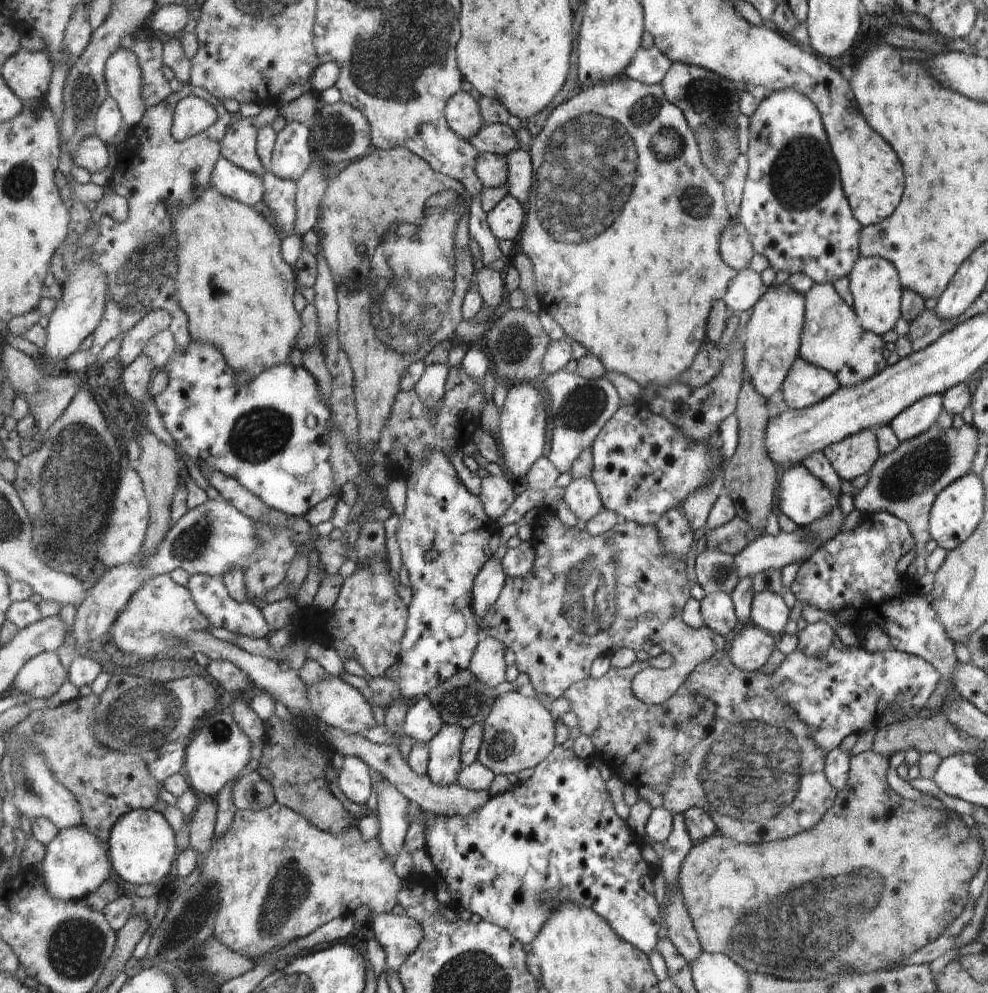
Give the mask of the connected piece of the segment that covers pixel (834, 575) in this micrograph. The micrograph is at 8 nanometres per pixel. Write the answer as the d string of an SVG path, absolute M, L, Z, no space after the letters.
M887 512L865 514L856 530L838 531L808 561L801 563L789 590L798 601L831 612L855 633L868 625L880 626L889 636L892 649L918 655L937 667L942 682L948 683L943 702L950 702L959 694L953 679L958 664L953 640L946 634L940 618L936 618L933 606L926 602L926 596L910 594L908 584L896 570L900 556L914 548L915 536L906 523Z

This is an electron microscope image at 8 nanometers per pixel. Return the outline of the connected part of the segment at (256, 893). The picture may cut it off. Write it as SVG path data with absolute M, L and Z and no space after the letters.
M276 801L256 811L238 810L226 836L213 840L201 875L214 880L221 895L216 937L238 954L256 961L300 936L310 935L334 916L352 914L362 907L372 914L390 914L403 883L378 837L365 842L357 825L347 826L342 834L318 830L304 816Z

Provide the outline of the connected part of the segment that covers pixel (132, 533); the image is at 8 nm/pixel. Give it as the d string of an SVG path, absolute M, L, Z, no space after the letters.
M134 465L123 473L121 486L114 498L114 516L110 518L110 528L107 530L107 534L103 535L102 548L98 550L98 554L102 555L102 562L106 562L106 566L110 566L112 569L132 564L142 554L151 524L151 512L151 502L149 494L146 492L145 479Z

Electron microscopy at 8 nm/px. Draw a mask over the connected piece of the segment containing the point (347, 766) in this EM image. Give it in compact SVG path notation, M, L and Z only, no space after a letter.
M346 755L342 767L338 770L338 786L344 796L356 804L366 807L372 794L372 782L369 766L361 758Z

